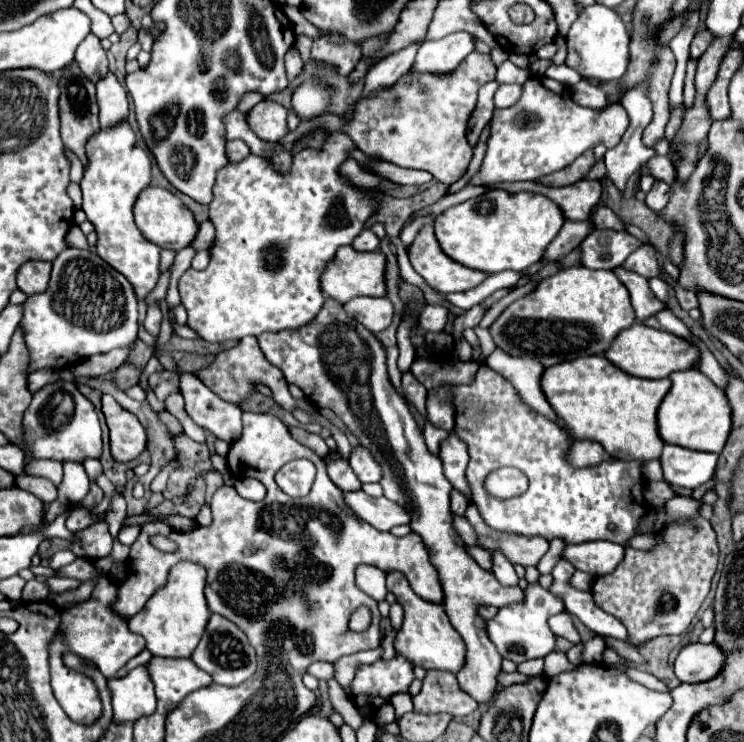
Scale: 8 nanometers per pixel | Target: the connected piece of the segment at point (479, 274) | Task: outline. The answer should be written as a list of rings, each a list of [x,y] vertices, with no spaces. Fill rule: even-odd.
[[[424,226],[410,246],[410,262],[414,270],[438,292],[464,292],[484,282],[488,276],[482,270],[464,268],[456,264],[450,256],[446,256],[434,236],[432,226]]]

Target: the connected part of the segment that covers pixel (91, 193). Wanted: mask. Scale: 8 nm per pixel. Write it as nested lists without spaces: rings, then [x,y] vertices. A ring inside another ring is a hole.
[[[124,118],[110,128],[100,128],[88,138],[86,158],[88,166],[84,168],[84,176],[80,180],[84,196],[82,210],[98,232],[96,252],[104,262],[108,262],[114,270],[118,270],[132,282],[138,298],[146,298],[146,294],[154,290],[156,280],[160,278],[160,246],[152,244],[140,234],[134,224],[132,208],[138,194],[150,186],[152,154],[146,148],[140,132],[136,134],[128,118]]]

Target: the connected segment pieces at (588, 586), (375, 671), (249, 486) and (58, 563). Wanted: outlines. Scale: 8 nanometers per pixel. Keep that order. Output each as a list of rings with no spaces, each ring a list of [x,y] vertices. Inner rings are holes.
[[[576,570],[570,579],[570,584],[578,590],[590,591],[592,589],[593,578],[586,572]]]
[[[400,654],[392,660],[378,660],[370,666],[360,666],[352,686],[346,694],[368,712],[376,712],[382,704],[388,704],[390,698],[398,692],[408,692],[410,682],[414,680],[412,666]]]
[[[238,478],[236,484],[234,484],[236,492],[246,498],[246,500],[251,500],[258,502],[266,496],[266,489],[263,488],[263,484],[260,484],[258,480],[246,480],[246,478]]]
[[[60,550],[52,556],[50,560],[50,568],[54,571],[70,564],[76,556],[70,550]]]

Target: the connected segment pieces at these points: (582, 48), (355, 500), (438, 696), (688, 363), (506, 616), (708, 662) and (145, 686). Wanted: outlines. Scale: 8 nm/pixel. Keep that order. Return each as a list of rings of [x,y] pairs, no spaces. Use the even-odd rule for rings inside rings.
[[[602,4],[586,6],[578,16],[578,20],[572,24],[570,32],[566,34],[566,42],[568,42],[566,64],[576,72],[580,72],[582,76],[612,80],[626,74],[628,62],[630,62],[630,50],[628,50],[630,34],[622,18],[616,14],[616,10]]]
[[[362,490],[342,492],[342,496],[344,496],[346,506],[360,520],[366,520],[368,524],[372,524],[374,528],[378,528],[382,532],[410,522],[410,516],[406,516],[406,510],[402,506],[394,504],[392,500],[388,500],[386,496],[372,498],[372,496],[366,496],[366,492],[362,492]]]
[[[426,670],[420,694],[414,700],[414,712],[436,714],[448,712],[452,716],[466,716],[478,708],[478,702],[470,698],[460,686],[452,672]]]
[[[636,322],[626,332],[618,334],[618,340],[614,340],[610,352],[606,352],[606,358],[626,374],[638,378],[668,378],[672,372],[696,368],[700,362],[700,350],[694,342],[686,338],[670,332],[660,332]]]
[[[540,582],[528,584],[524,590],[524,600],[518,604],[502,606],[494,620],[488,620],[488,636],[496,644],[502,658],[514,660],[516,664],[530,660],[530,658],[544,658],[548,656],[556,646],[556,636],[548,626],[548,618],[562,612],[564,604],[562,600],[556,600],[556,596],[540,586]]]
[[[692,642],[684,646],[674,662],[680,682],[706,682],[718,676],[726,664],[726,652],[718,644]]]
[[[138,666],[122,678],[108,680],[112,690],[114,722],[136,722],[142,716],[150,716],[156,710],[154,684],[146,676],[146,668]]]

